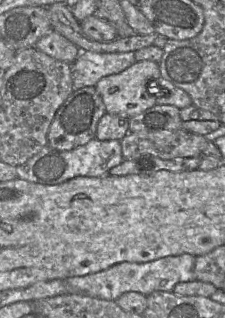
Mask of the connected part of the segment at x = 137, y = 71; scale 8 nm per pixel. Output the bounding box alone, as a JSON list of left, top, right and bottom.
[95,61,161,118]

